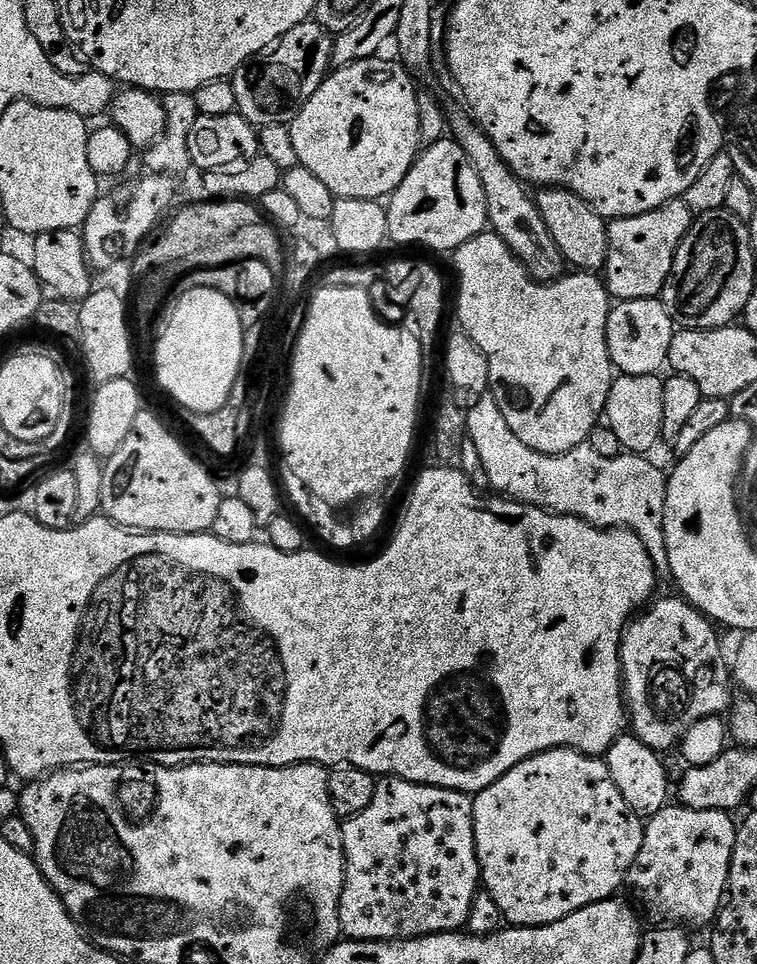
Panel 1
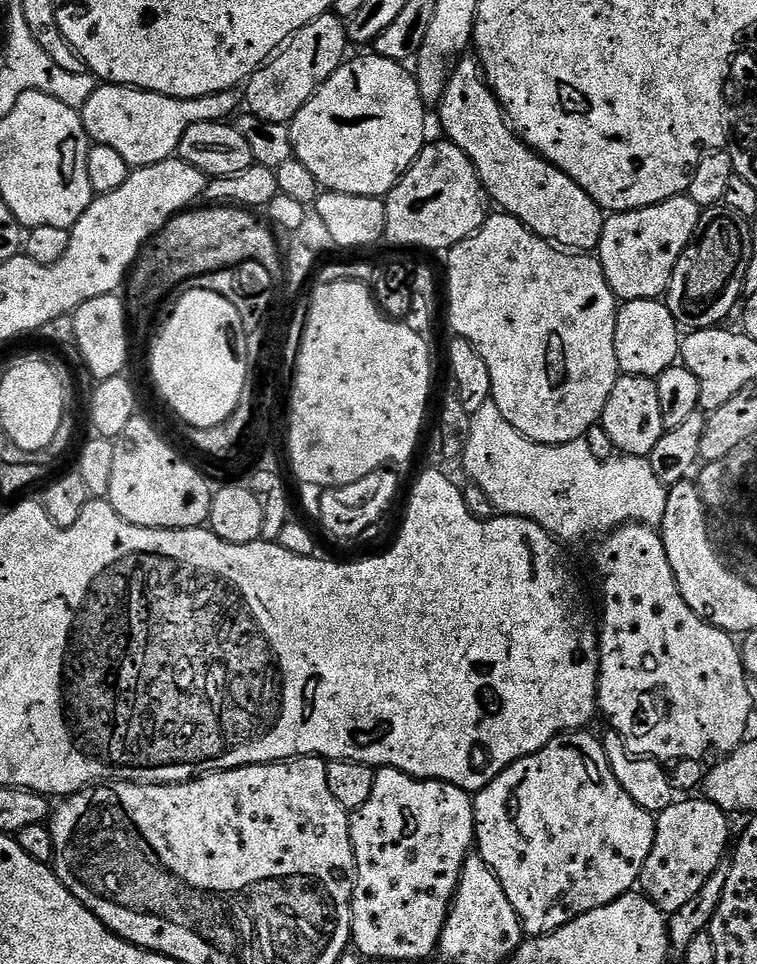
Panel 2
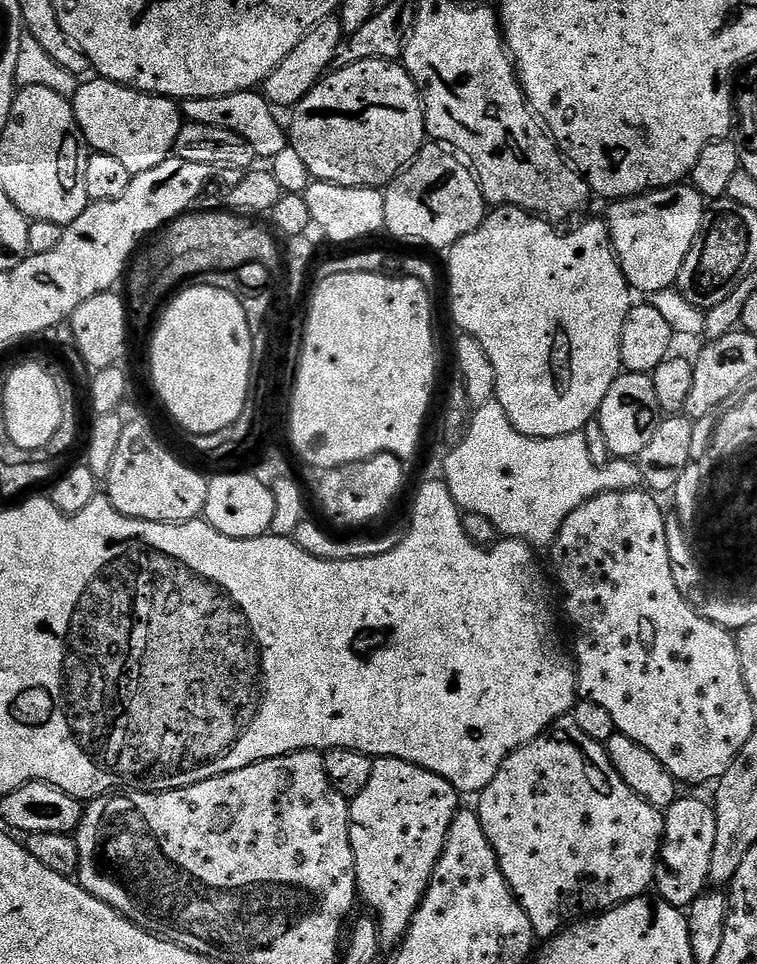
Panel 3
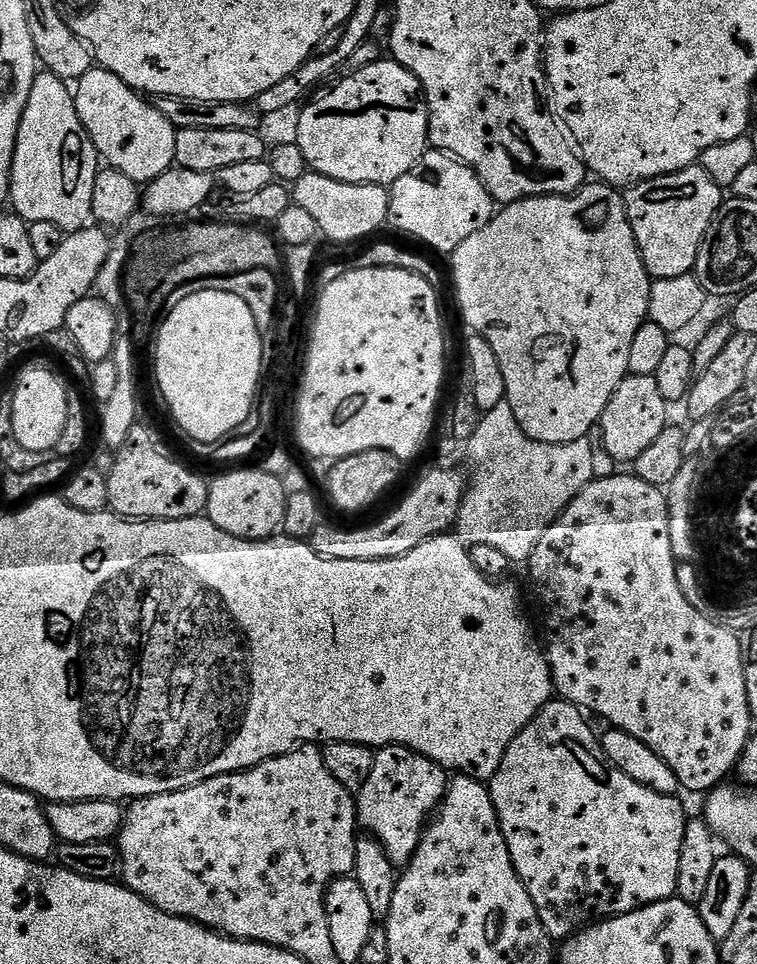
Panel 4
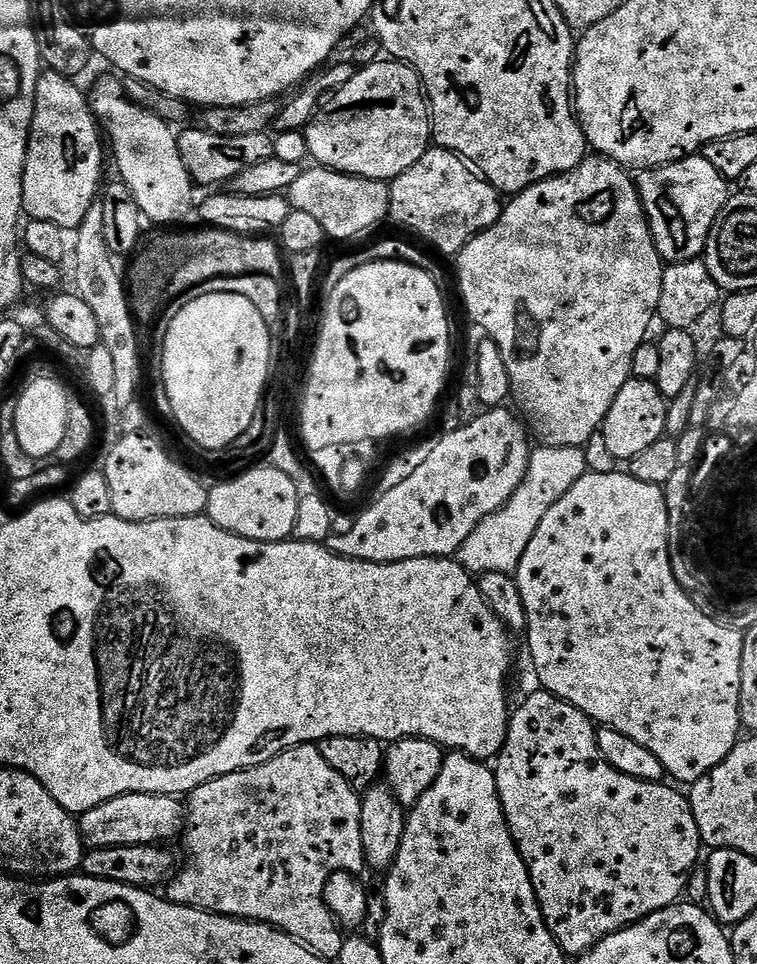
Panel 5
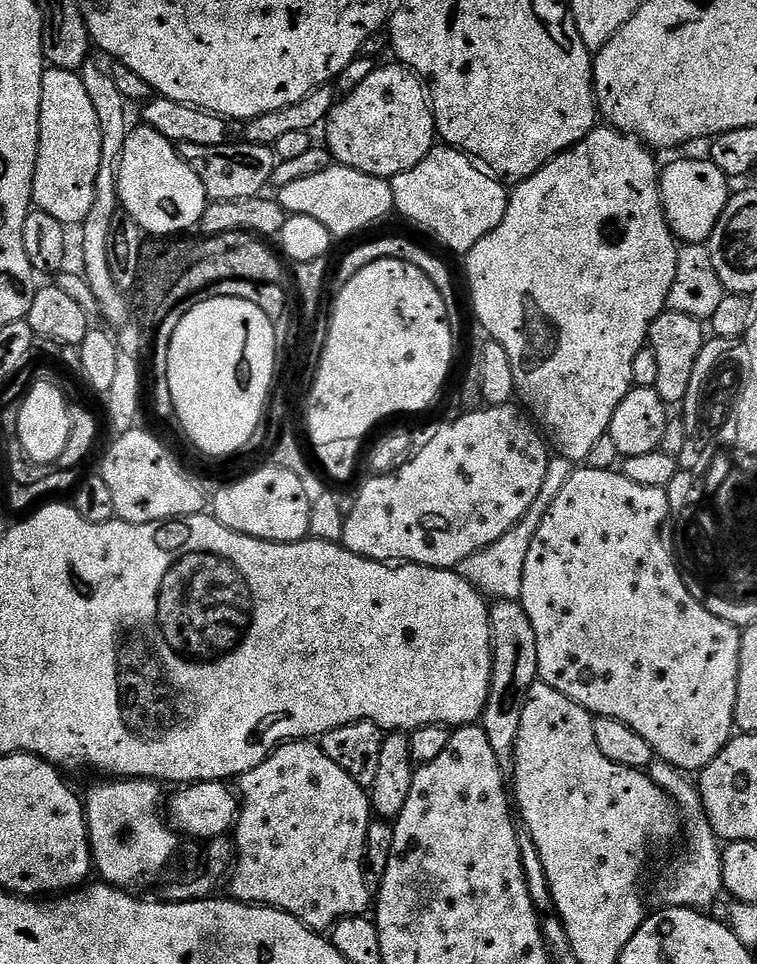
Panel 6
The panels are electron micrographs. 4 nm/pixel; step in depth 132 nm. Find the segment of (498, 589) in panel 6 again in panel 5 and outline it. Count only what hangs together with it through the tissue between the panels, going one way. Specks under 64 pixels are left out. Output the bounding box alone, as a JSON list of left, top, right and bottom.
[458,447,590,574]

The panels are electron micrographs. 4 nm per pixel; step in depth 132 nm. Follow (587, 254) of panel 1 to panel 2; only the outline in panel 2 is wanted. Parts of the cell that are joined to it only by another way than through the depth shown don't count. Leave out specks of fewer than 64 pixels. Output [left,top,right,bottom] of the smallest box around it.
[438,59,606,254]

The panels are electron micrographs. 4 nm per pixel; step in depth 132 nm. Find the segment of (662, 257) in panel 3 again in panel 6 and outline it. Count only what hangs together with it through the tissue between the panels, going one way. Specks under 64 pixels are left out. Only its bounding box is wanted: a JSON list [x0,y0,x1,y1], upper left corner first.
[660,158,729,245]

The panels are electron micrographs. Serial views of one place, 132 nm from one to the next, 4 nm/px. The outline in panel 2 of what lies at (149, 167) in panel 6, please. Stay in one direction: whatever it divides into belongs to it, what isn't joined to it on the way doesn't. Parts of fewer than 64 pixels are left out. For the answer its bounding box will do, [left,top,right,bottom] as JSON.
[82,82,242,170]

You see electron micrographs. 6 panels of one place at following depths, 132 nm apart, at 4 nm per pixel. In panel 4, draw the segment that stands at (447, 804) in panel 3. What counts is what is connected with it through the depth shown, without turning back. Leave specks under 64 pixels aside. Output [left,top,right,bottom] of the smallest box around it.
[355,744,449,865]

